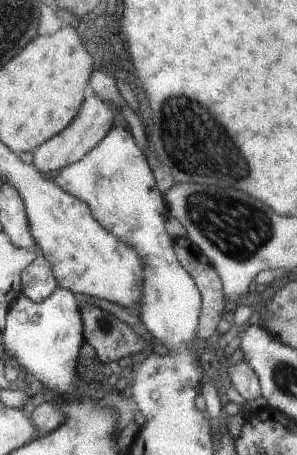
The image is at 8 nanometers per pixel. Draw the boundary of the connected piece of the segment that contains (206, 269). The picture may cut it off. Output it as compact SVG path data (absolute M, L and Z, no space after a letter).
M187 237L174 240L174 252L178 262L189 272L199 290L202 308L196 338L205 341L216 334L225 309L226 297L221 279L214 265L209 263L209 259Z

